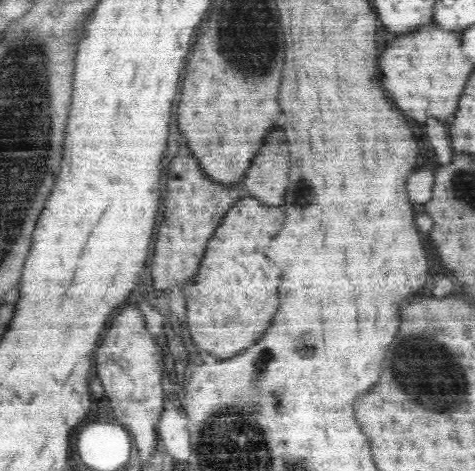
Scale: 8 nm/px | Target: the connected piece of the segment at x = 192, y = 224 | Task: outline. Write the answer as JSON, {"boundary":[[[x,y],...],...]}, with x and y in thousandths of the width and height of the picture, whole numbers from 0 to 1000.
{"boundary":[[[381,318],[364,340],[360,340],[360,348],[356,348],[356,386],[352,386],[352,416],[347,416],[343,431],[343,452],[345,465],[335,480],[335,488],[331,488],[331,514],[326,514],[326,533],[322,535],[322,548],[318,548],[318,565],[312,569],[318,575],[322,607],[331,607],[335,616],[331,620],[318,622],[335,622],[347,624],[347,616],[356,616],[360,607],[394,607],[394,603],[402,603],[402,590],[406,590],[406,582],[411,582],[411,573],[415,573],[415,565],[419,565],[419,556],[423,556],[423,548],[427,548],[427,535],[432,535],[432,522],[436,522],[436,514],[440,514],[440,505],[448,501],[448,493],[453,493],[453,484],[461,480],[461,471],[465,471],[465,463],[478,454],[478,446],[482,442],[491,442],[491,433],[495,433],[495,425],[503,425],[507,420],[507,395],[499,391],[499,399],[465,399],[465,391],[448,391],[427,365],[423,365],[423,357],[415,357],[415,340],[406,340],[406,327],[398,323],[398,318]]]}

